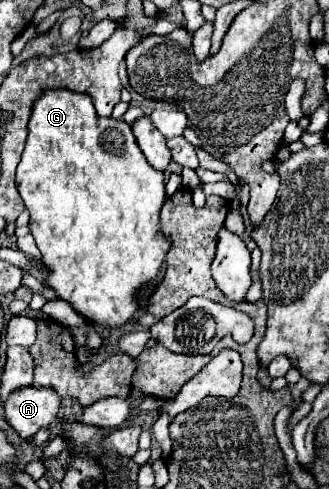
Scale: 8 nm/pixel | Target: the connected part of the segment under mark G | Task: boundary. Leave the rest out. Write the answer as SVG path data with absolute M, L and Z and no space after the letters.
M57 89L57 91L45 91L33 105L33 113L29 119L29 137L27 145L23 151L23 157L17 165L17 189L25 201L25 209L29 211L29 227L31 235L35 237L35 245L41 251L41 261L47 267L47 277L45 283L47 287L55 289L59 299L67 301L87 323L97 323L101 327L121 327L127 321L133 319L133 315L139 309L139 297L141 291L147 285L155 285L161 279L161 265L165 261L167 251L171 249L171 237L161 233L161 221L159 221L159 211L165 201L165 181L163 181L163 171L153 169L145 155L141 153L131 127L125 121L117 121L111 117L97 117L95 107L91 97L85 93L71 93L67 89Z

